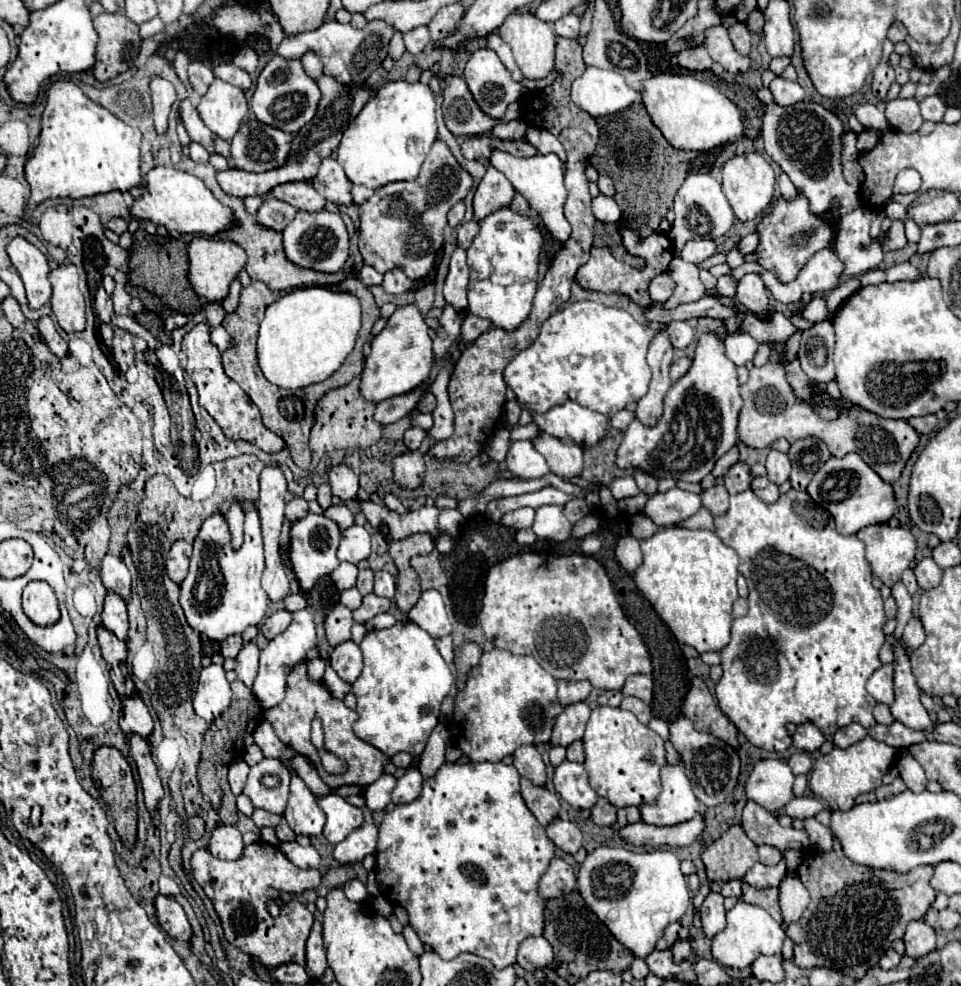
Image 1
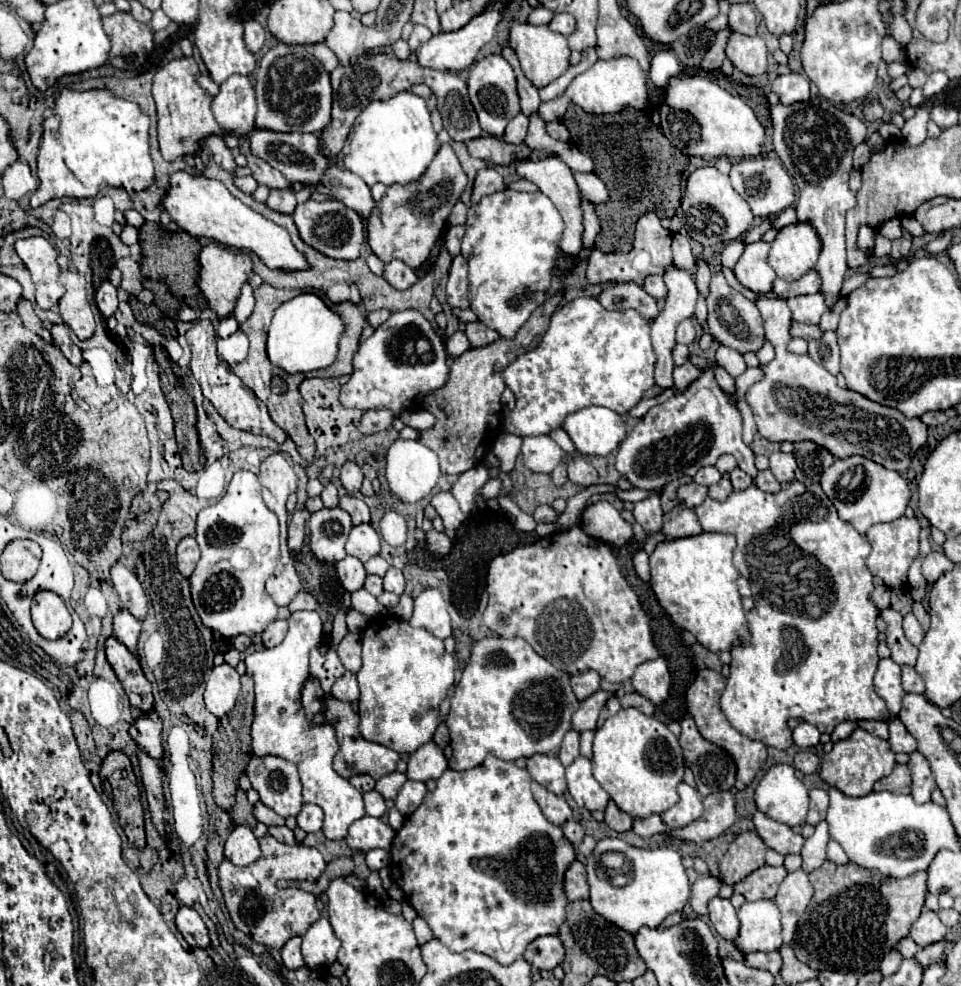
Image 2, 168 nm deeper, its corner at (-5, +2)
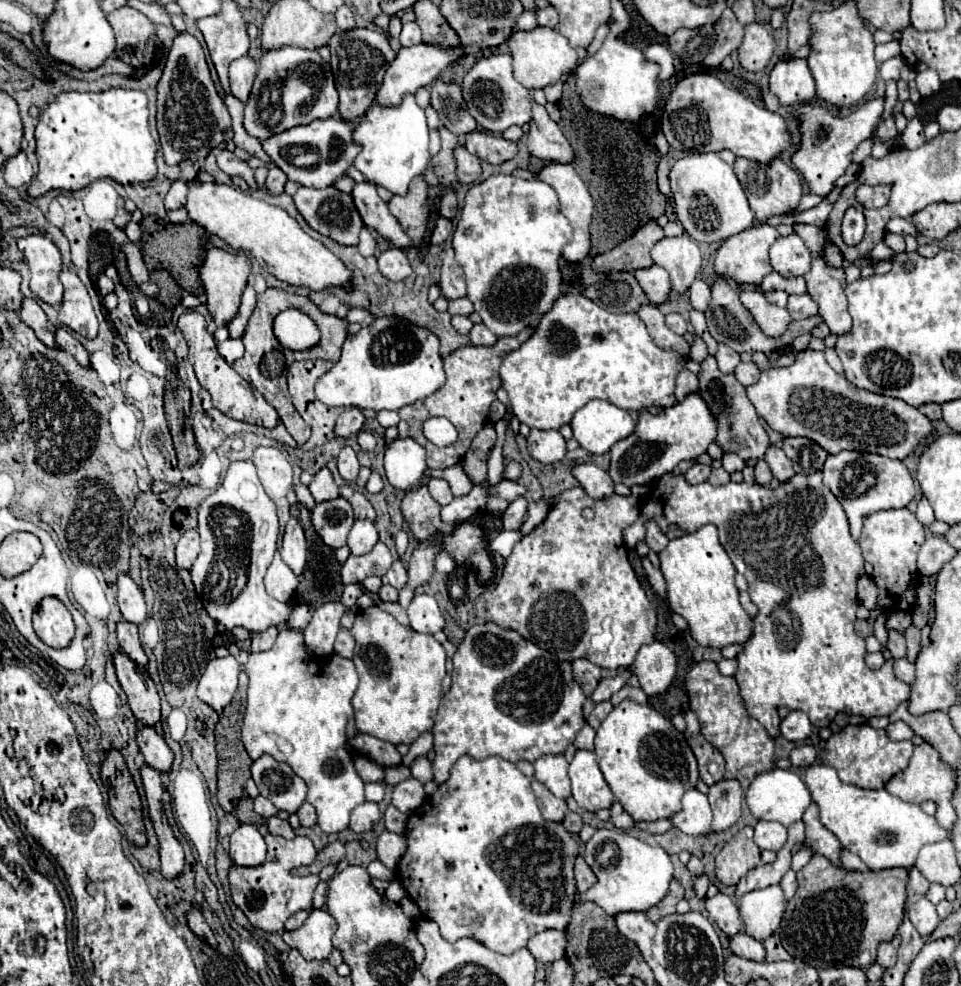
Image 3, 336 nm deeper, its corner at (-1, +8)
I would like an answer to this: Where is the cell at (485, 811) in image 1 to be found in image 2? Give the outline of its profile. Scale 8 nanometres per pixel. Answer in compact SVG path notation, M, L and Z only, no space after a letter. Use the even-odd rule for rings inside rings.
M486 756L486 760L470 770L446 770L438 782L436 782L436 790L428 792L422 806L412 812L404 826L396 832L396 838L392 842L390 848L390 870L392 870L392 878L394 882L404 890L404 894L410 898L412 902L410 906L418 912L418 916L422 920L426 920L426 924L430 926L434 938L438 938L444 946L448 946L448 950L452 952L464 952L464 950L474 950L474 952L482 952L492 956L494 960L498 960L500 964L508 966L512 964L516 958L520 958L526 950L526 946L538 938L538 936L546 936L546 934L556 934L560 924L566 920L566 896L562 890L562 880L564 880L564 872L570 866L570 862L574 860L574 848L572 844L564 838L562 828L554 826L552 822L548 822L544 818L544 814L540 812L536 800L532 798L530 792L530 774L526 768L518 768L514 762L506 762L500 760L496 756Z

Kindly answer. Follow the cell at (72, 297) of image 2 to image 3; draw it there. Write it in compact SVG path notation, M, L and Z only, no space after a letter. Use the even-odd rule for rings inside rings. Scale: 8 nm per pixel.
M64 268L60 272L60 282L64 284L64 302L60 306L58 320L88 340L96 338L98 318L92 310L92 302L82 280L76 276L76 272Z

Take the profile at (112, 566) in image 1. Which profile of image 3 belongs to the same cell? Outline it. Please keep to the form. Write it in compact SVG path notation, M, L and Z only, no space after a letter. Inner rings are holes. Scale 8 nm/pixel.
M128 574L118 578L118 606L126 622L140 624L146 618L144 594Z

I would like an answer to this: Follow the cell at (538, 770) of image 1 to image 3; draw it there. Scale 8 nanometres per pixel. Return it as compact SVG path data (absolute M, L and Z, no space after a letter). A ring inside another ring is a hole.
M542 756L534 762L534 768L536 768L534 778L542 782L554 796L558 798L570 796L568 762L564 756Z

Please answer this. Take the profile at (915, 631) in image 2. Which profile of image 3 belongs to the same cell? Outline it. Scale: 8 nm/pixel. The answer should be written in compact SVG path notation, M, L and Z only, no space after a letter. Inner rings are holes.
M912 624L912 626L904 632L904 636L906 636L906 646L908 646L906 658L908 658L910 662L914 662L916 656L918 656L918 652L920 652L920 630Z

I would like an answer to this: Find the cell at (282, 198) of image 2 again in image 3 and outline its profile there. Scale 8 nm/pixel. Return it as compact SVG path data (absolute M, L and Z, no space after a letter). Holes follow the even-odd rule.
M272 166L272 168L270 168L270 174L268 174L268 180L266 180L266 190L272 192L272 194L280 194L280 192L284 192L286 180L288 180L288 178L284 176L284 172L282 172L280 168Z

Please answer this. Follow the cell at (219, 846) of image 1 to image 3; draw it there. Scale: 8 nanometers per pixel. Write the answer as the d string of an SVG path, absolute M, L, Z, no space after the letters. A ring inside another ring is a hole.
M240 824L230 836L230 856L238 866L260 866L266 858L266 842L256 826Z

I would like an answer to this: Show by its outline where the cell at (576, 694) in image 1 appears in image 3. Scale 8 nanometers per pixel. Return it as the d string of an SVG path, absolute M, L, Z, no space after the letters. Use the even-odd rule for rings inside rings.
M584 658L574 660L574 662L572 662L572 668L574 668L574 678L576 678L576 682L578 682L580 688L584 690L584 694L590 696L590 694L594 692L594 688L598 686L600 678L602 678L602 670L600 670L596 664L592 664L592 662L584 660Z

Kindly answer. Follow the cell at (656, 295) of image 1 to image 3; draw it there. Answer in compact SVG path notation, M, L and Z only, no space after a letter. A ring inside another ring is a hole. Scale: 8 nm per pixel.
M658 264L650 266L650 268L640 268L634 272L640 288L644 290L644 294L648 296L648 302L654 306L660 306L668 300L670 292L672 292L672 280L668 276L668 272L664 268L660 268Z

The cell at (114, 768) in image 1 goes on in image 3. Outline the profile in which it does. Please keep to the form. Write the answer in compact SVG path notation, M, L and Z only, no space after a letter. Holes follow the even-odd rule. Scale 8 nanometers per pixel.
M110 750L106 760L102 762L102 778L106 778L108 788L112 792L110 810L112 810L114 818L124 826L126 838L136 846L146 846L146 832L144 832L144 822L142 822L142 802L140 802L136 784L134 784L132 776L130 776L130 772L126 768L126 762L124 762L124 758L122 758L122 754L118 750Z

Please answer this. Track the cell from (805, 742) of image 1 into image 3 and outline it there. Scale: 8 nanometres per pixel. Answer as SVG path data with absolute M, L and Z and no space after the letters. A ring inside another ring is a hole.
M792 710L780 722L780 736L790 742L804 742L812 734L812 724L808 716L800 710Z

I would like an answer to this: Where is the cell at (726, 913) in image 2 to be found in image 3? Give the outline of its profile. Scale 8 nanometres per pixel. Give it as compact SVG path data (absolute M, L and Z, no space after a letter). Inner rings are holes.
M718 892L714 898L706 898L706 910L724 934L734 936L744 930L744 922L738 914L734 898Z

